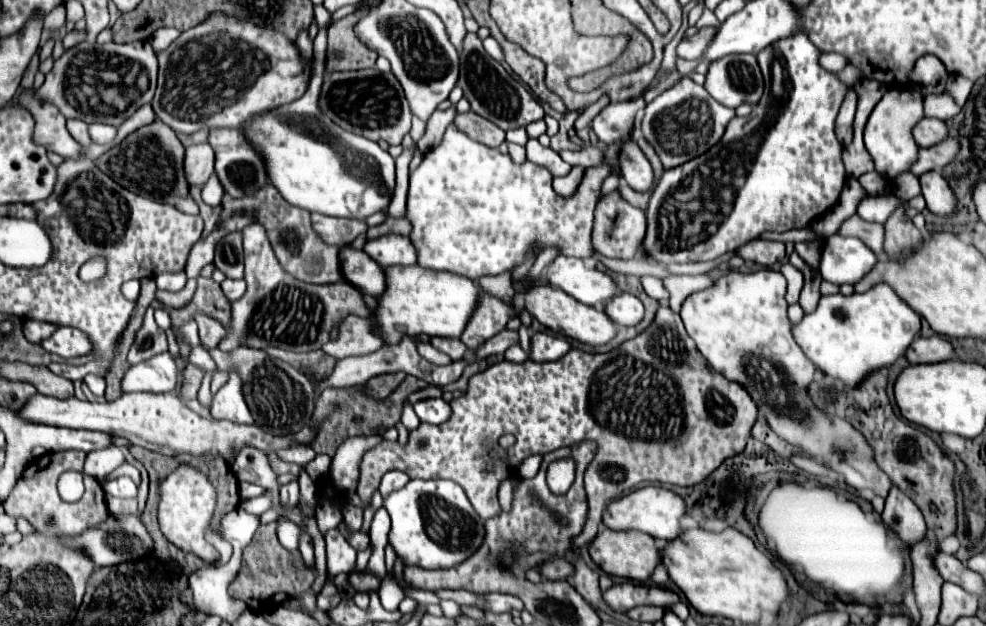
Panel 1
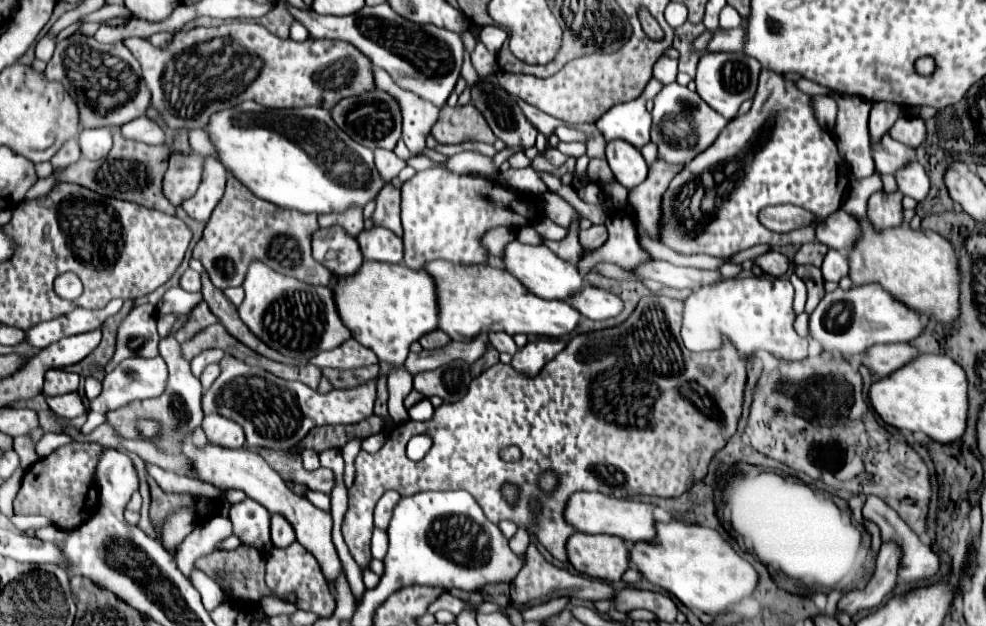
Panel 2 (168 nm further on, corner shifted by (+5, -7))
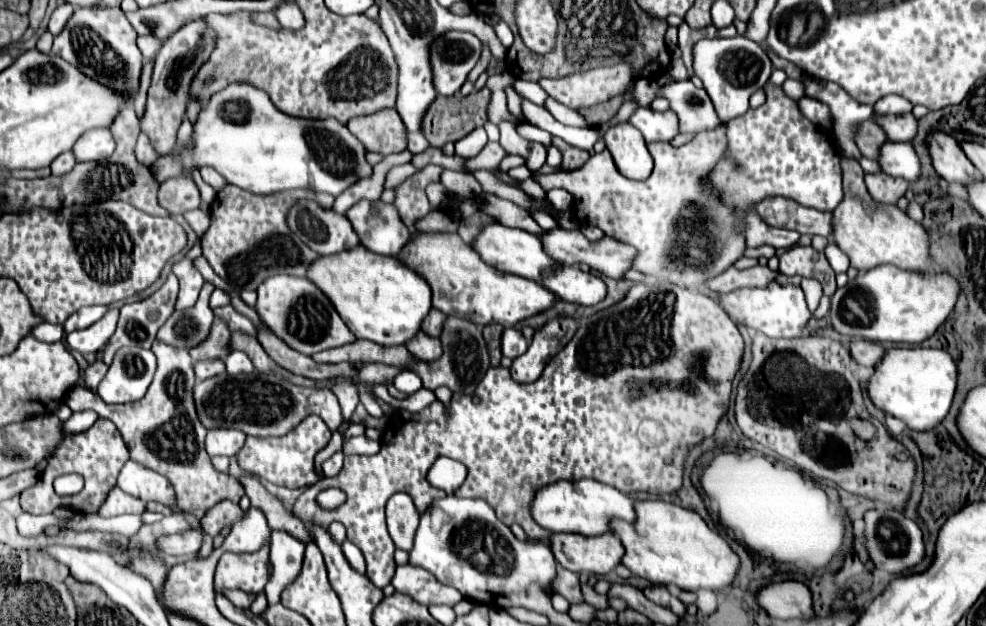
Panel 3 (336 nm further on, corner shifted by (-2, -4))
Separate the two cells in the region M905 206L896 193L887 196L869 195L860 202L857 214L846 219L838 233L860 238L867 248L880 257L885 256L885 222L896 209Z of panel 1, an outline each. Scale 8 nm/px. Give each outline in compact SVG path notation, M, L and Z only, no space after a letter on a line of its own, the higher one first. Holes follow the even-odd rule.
M896 193L887 196L869 195L865 201L858 204L857 215L861 221L885 225L892 213L903 206L903 200Z
M853 214L840 225L838 233L860 238L874 254L885 256L885 225L861 221L857 214Z

